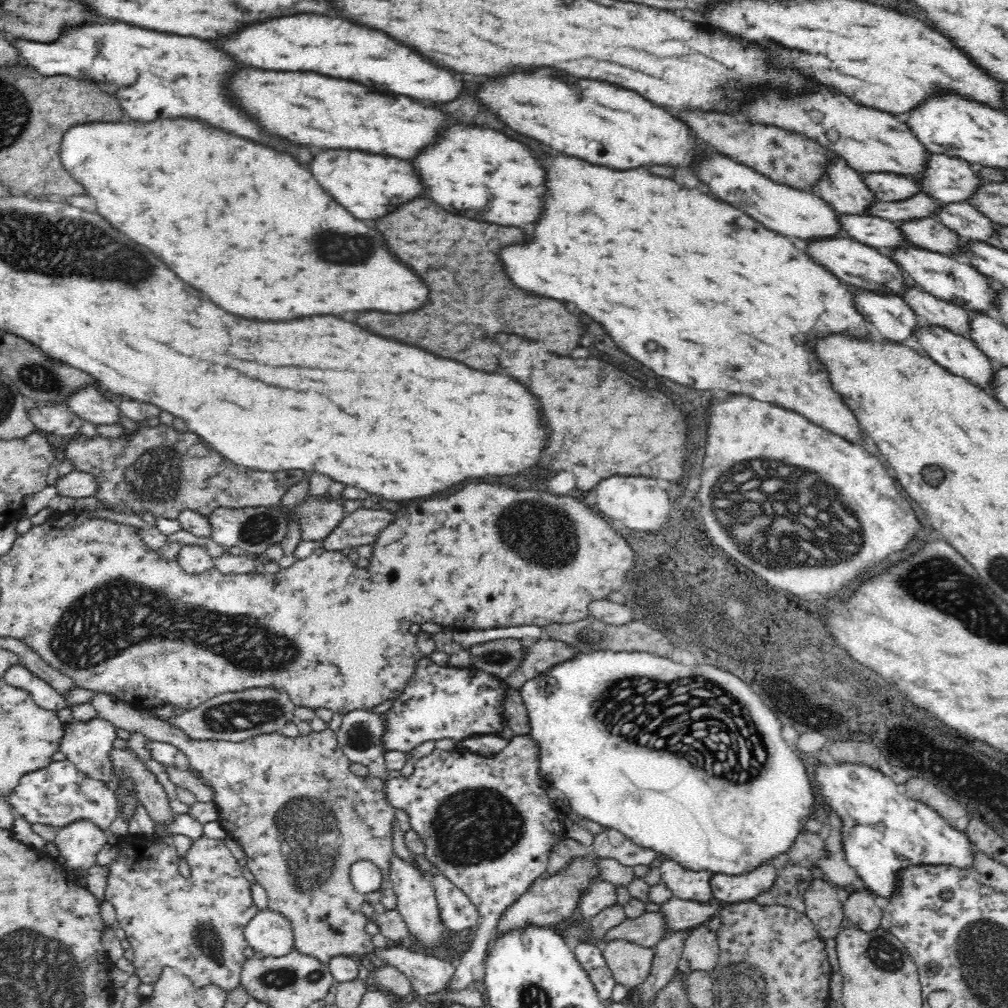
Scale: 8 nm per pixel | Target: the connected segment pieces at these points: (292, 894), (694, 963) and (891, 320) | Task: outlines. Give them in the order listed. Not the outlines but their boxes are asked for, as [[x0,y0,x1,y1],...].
[[91,693,396,963],[679,926,719,972],[847,283,919,342]]

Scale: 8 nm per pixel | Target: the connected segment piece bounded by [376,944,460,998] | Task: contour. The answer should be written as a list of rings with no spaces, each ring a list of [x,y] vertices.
[[[391,944],[390,947],[376,951],[379,958],[401,970],[422,998],[428,994],[455,995],[460,990],[453,983],[456,967],[451,960],[440,960],[432,955],[415,953],[404,947]]]

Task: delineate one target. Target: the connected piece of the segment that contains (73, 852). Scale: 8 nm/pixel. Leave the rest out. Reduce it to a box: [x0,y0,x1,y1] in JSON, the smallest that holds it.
[54,818,107,869]

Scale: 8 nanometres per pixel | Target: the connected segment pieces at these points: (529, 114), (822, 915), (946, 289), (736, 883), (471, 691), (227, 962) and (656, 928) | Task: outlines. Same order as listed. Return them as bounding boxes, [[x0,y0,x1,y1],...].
[[474,68,696,170],[802,878,844,938],[881,242,994,311],[708,860,776,904],[385,657,507,753],[104,834,258,992],[605,912,672,947]]

